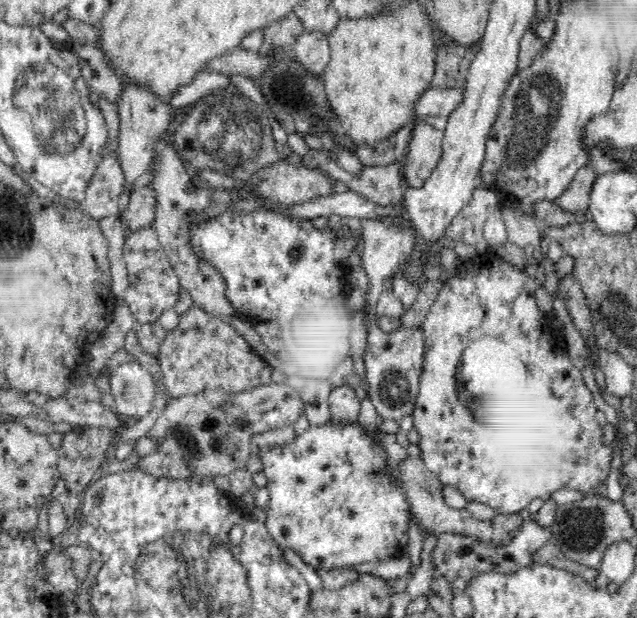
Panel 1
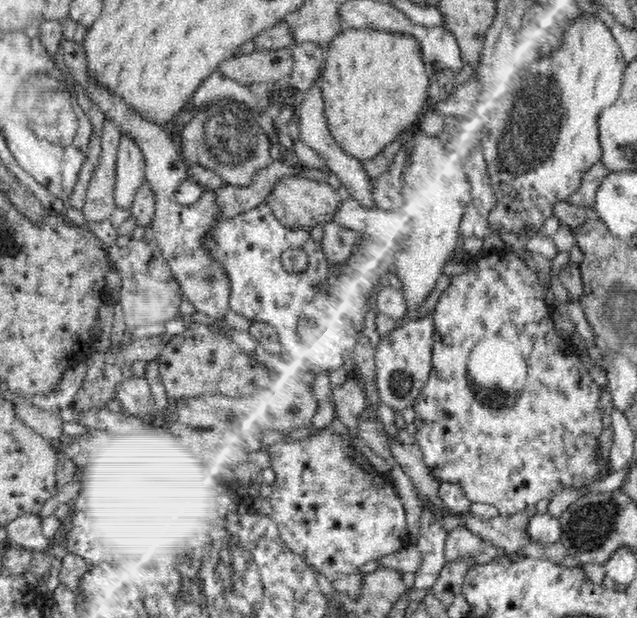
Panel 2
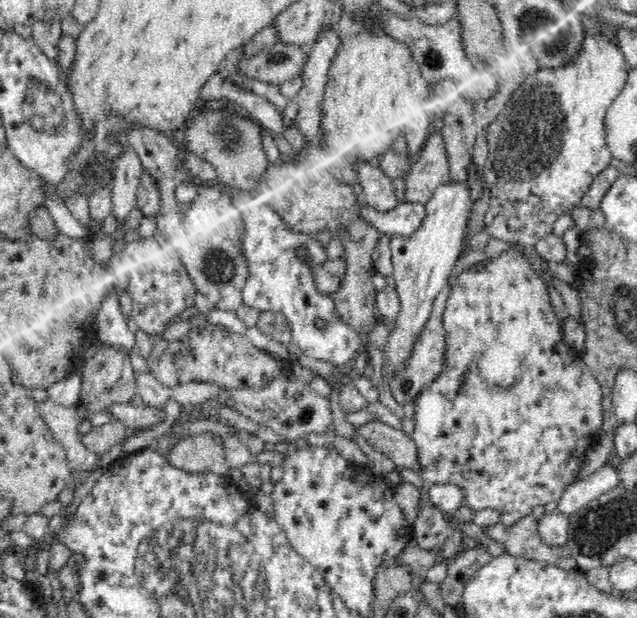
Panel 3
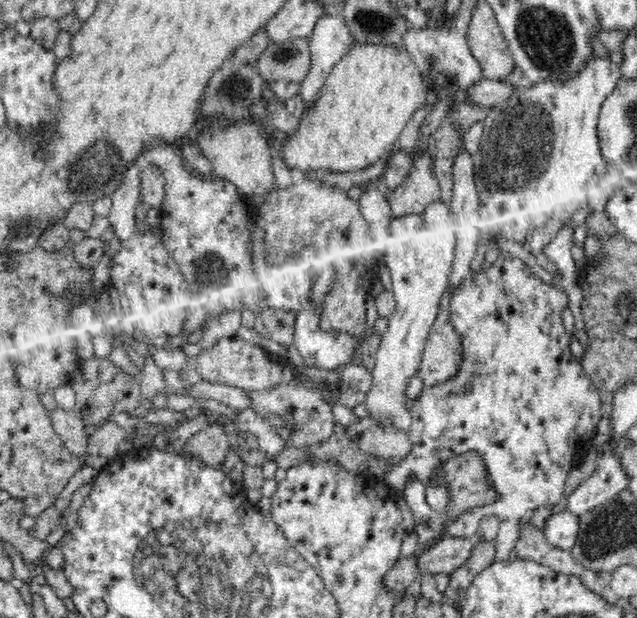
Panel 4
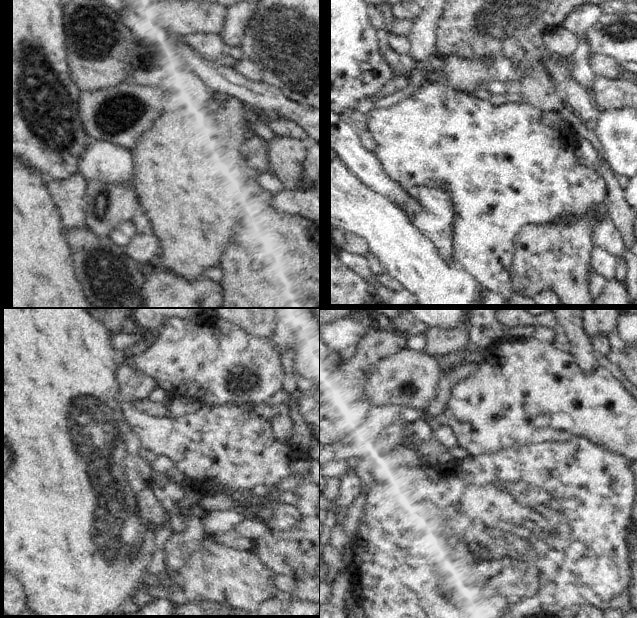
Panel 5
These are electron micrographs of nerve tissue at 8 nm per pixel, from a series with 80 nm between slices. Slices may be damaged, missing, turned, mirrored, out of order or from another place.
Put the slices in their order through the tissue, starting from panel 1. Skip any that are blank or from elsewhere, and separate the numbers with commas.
1, 2, 3, 4, 5

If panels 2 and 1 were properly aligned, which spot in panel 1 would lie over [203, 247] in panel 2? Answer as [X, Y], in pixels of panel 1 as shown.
[206, 243]

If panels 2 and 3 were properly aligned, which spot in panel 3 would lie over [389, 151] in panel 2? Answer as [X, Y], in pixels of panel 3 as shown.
[396, 142]

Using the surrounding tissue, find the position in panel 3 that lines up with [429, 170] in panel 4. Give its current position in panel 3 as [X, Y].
[439, 166]

